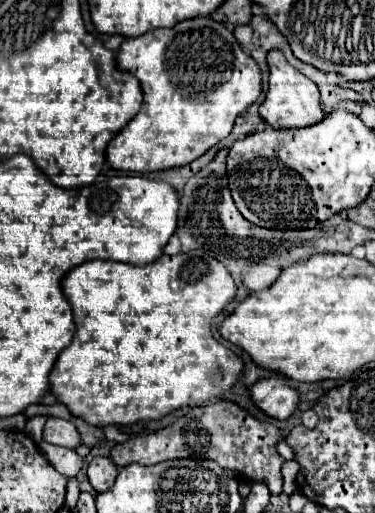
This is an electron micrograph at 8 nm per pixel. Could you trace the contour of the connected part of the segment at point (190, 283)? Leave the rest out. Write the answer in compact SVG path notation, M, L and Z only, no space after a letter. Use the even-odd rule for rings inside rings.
M186 252L160 256L146 266L90 260L66 274L62 280L62 292L74 310L76 334L50 372L52 392L74 416L92 426L160 420L182 406L198 406L220 396L220 392L230 390L242 376L242 360L212 336L212 320L238 292L232 274L216 258Z

